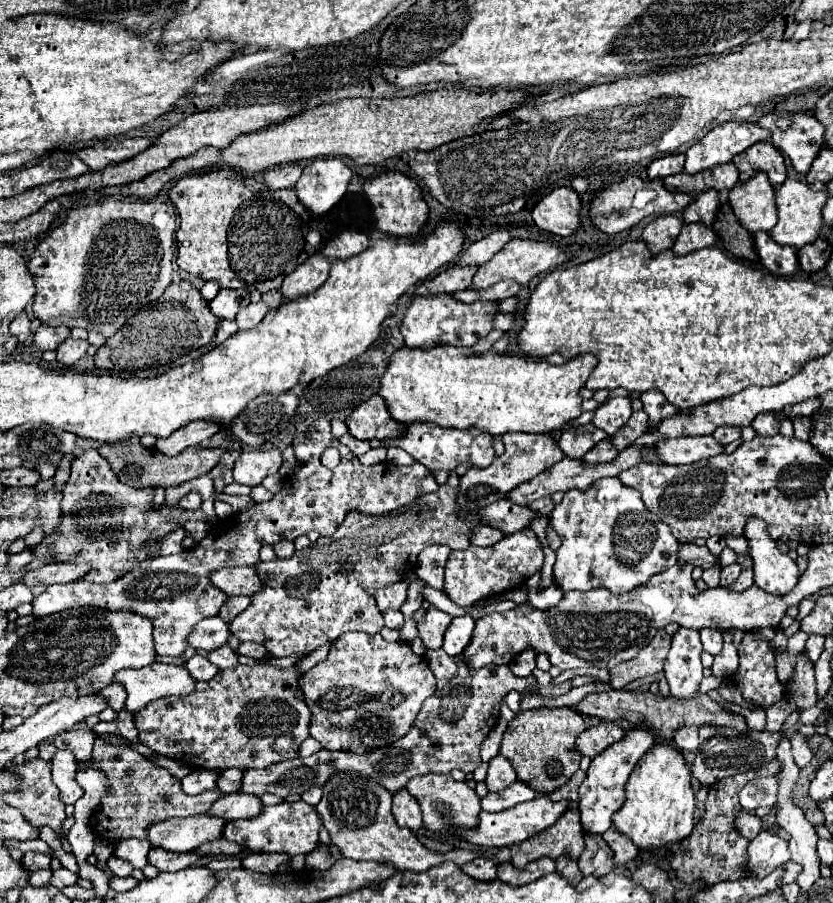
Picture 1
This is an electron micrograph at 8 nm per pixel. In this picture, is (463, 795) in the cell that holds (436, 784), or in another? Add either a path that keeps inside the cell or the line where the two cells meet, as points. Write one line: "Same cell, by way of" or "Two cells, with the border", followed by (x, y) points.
Same cell, by way of (436, 791), (451, 790)

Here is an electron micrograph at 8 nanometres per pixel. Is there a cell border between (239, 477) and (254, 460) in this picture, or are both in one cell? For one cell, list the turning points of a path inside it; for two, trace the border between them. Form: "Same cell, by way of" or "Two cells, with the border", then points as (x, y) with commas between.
Same cell, by way of (246, 468)

